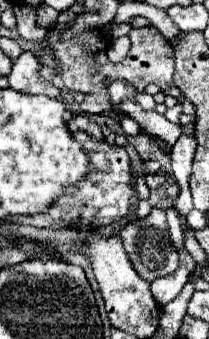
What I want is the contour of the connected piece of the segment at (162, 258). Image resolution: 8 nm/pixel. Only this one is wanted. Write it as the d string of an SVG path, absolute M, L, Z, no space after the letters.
M152 209L150 217L146 219L136 219L134 223L128 223L122 229L122 243L124 249L138 271L138 275L146 281L154 281L158 277L166 277L178 269L178 253L172 245L172 239L168 237L168 225L166 225L166 215L160 209Z

